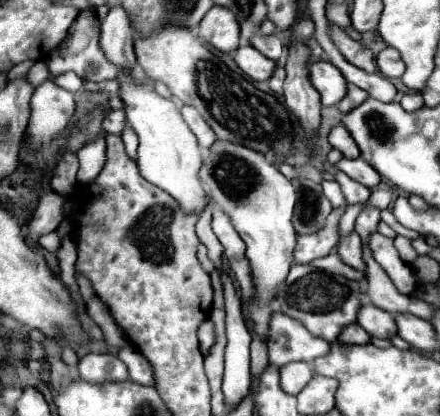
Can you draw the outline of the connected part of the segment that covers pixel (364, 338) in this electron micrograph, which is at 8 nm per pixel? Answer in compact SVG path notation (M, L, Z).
M347 325L341 333L339 333L339 343L355 343L355 345L367 345L369 343L369 333L363 331L359 325Z

